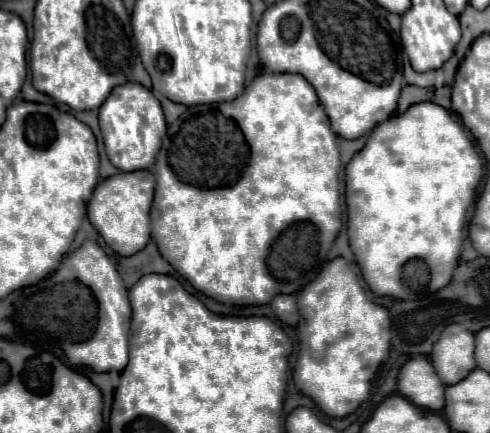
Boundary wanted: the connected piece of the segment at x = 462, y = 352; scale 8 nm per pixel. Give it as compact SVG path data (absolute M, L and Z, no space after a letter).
M448 325L434 343L430 361L446 385L462 381L474 367L474 335L462 325Z

